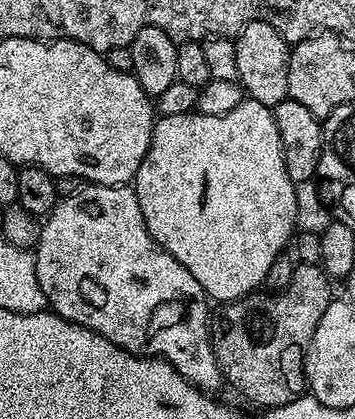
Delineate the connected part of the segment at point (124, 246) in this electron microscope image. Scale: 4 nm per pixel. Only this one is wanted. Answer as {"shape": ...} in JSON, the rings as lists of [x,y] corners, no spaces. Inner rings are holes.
{"shape":[[[83,185],[80,191],[73,192],[68,199],[67,196],[60,198],[55,208],[51,210],[50,215],[42,220],[42,224],[43,232],[39,238],[39,244],[33,249],[33,254],[37,265],[37,281],[41,281],[41,289],[45,293],[50,310],[63,319],[80,323],[83,327],[89,328],[90,331],[95,331],[98,335],[104,335],[109,341],[113,341],[113,345],[117,345],[126,351],[132,351],[134,355],[166,359],[168,363],[173,365],[173,369],[177,369],[177,373],[181,373],[181,377],[189,380],[194,387],[198,387],[200,391],[215,393],[219,383],[224,382],[224,377],[222,371],[219,370],[213,350],[213,336],[211,334],[213,315],[212,312],[207,312],[207,306],[209,306],[207,294],[203,292],[201,285],[197,285],[197,277],[193,277],[193,273],[189,273],[189,269],[185,269],[185,265],[181,265],[181,261],[177,261],[177,257],[173,257],[149,233],[149,229],[145,225],[145,217],[141,213],[141,205],[130,186]]]}

